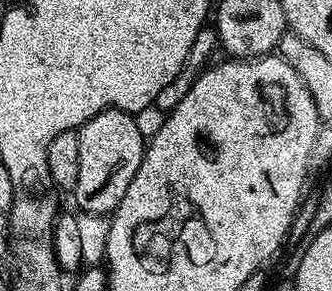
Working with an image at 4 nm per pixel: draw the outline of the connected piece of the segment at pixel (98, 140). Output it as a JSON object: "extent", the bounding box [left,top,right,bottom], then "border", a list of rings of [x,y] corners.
{"extent":[72,108,144,216],"border":[[[106,108],[77,129],[80,138],[80,175],[76,178],[72,199],[79,204],[82,212],[97,216],[113,213],[124,198],[132,178],[136,178],[144,151],[144,136],[142,140],[142,132],[134,120],[137,119],[129,112]]]}

